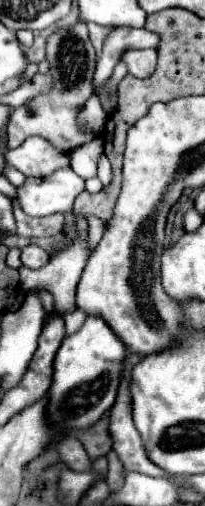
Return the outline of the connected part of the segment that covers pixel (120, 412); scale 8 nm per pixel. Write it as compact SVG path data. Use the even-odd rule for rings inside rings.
M126 378L120 380L116 402L110 408L110 428L108 430L114 440L112 450L122 460L124 468L134 470L134 472L142 472L142 474L150 474L150 476L170 476L164 470L156 468L146 458L140 434L136 432L136 428L132 424L132 398L130 398Z

